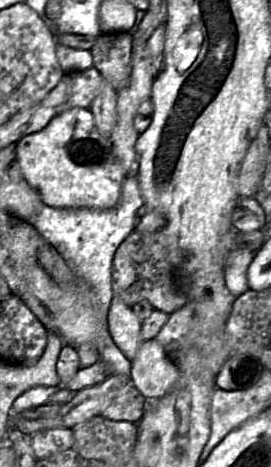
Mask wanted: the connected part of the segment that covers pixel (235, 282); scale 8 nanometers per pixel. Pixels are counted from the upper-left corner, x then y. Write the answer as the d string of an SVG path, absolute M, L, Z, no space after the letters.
M238 248L229 252L224 265L225 280L229 292L237 297L248 291L247 270L255 252L247 248Z

